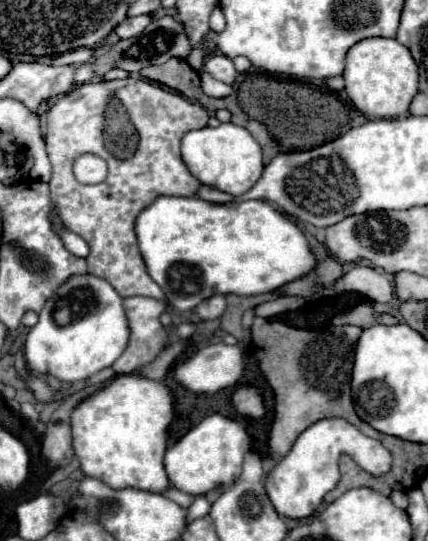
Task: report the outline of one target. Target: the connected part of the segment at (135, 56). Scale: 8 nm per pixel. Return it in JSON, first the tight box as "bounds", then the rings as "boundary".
{"bounds":[94,16,192,78],"boundary":[[[164,16],[160,20],[152,20],[144,28],[142,34],[138,34],[134,38],[128,38],[128,40],[118,40],[112,50],[108,50],[106,54],[98,56],[94,60],[96,76],[100,78],[104,72],[108,72],[112,68],[122,68],[122,70],[132,74],[132,72],[138,72],[138,70],[142,70],[146,66],[152,66],[152,64],[164,64],[166,60],[170,60],[174,56],[176,58],[186,58],[188,52],[190,52],[190,46],[192,44],[190,44],[190,38],[188,38],[188,34],[184,30],[184,24],[178,22],[172,16]]]}

